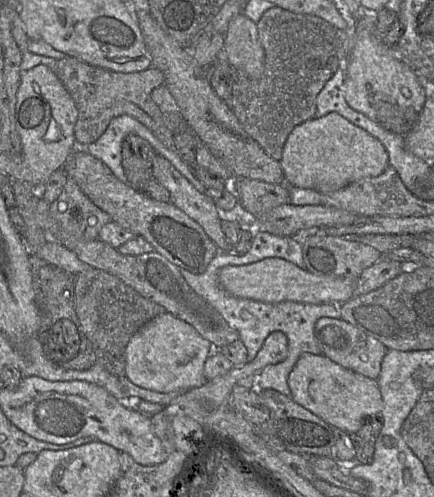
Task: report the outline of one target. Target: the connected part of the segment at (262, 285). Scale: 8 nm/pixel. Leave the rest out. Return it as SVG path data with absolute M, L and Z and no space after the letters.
M267 258L242 266L225 266L218 282L229 294L263 303L293 301L308 304L341 305L355 296L357 278L322 278L280 258Z

